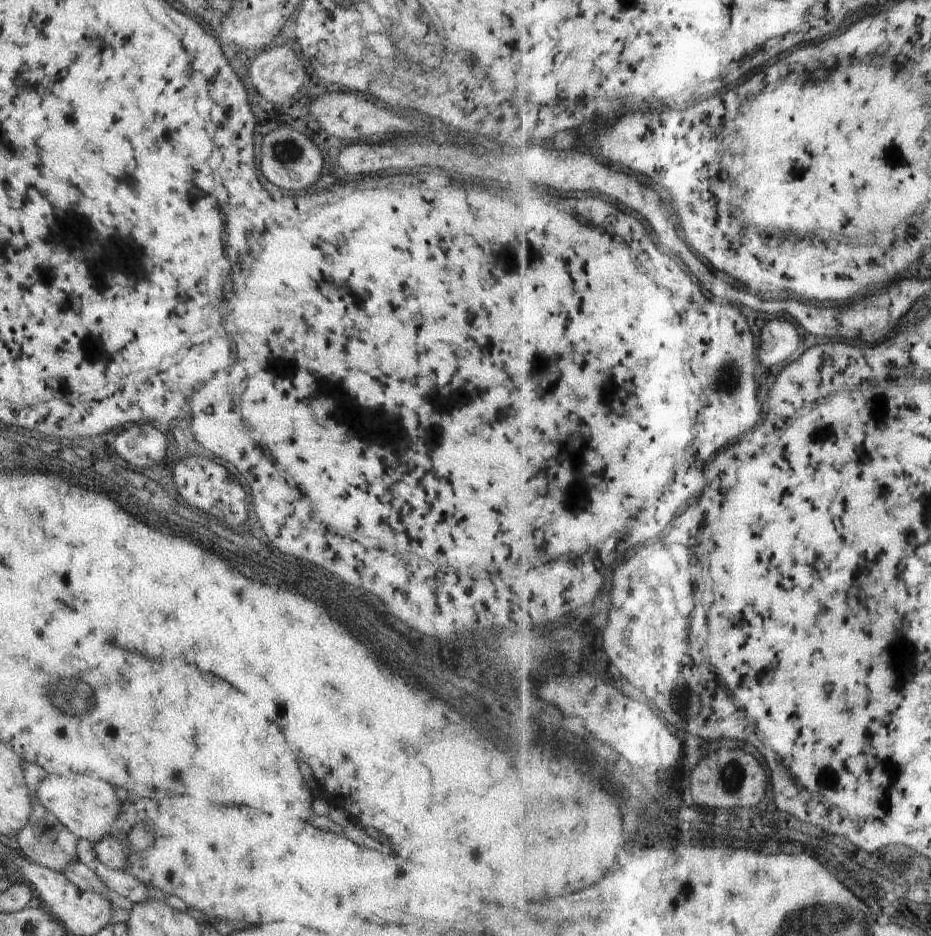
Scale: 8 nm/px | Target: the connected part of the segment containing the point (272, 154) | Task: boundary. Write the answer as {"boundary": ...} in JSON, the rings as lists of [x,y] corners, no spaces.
{"boundary":[[[274,130],[268,136],[264,136],[262,142],[262,156],[260,156],[260,170],[268,178],[268,182],[276,184],[278,188],[286,190],[306,190],[310,188],[322,172],[322,154],[320,150],[300,132],[296,130]]]}

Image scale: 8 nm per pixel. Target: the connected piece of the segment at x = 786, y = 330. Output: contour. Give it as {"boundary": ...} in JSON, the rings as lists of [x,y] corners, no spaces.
{"boundary":[[[772,320],[764,328],[762,342],[762,362],[766,366],[778,366],[792,358],[796,348],[800,348],[802,338],[790,320]]]}

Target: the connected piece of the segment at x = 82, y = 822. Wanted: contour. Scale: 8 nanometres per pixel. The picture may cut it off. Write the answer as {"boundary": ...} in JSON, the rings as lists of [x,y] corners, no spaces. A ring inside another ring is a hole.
{"boundary":[[[68,774],[49,776],[38,786],[34,797],[79,839],[97,843],[112,834],[114,821],[121,813],[123,801],[109,782],[90,775]]]}

